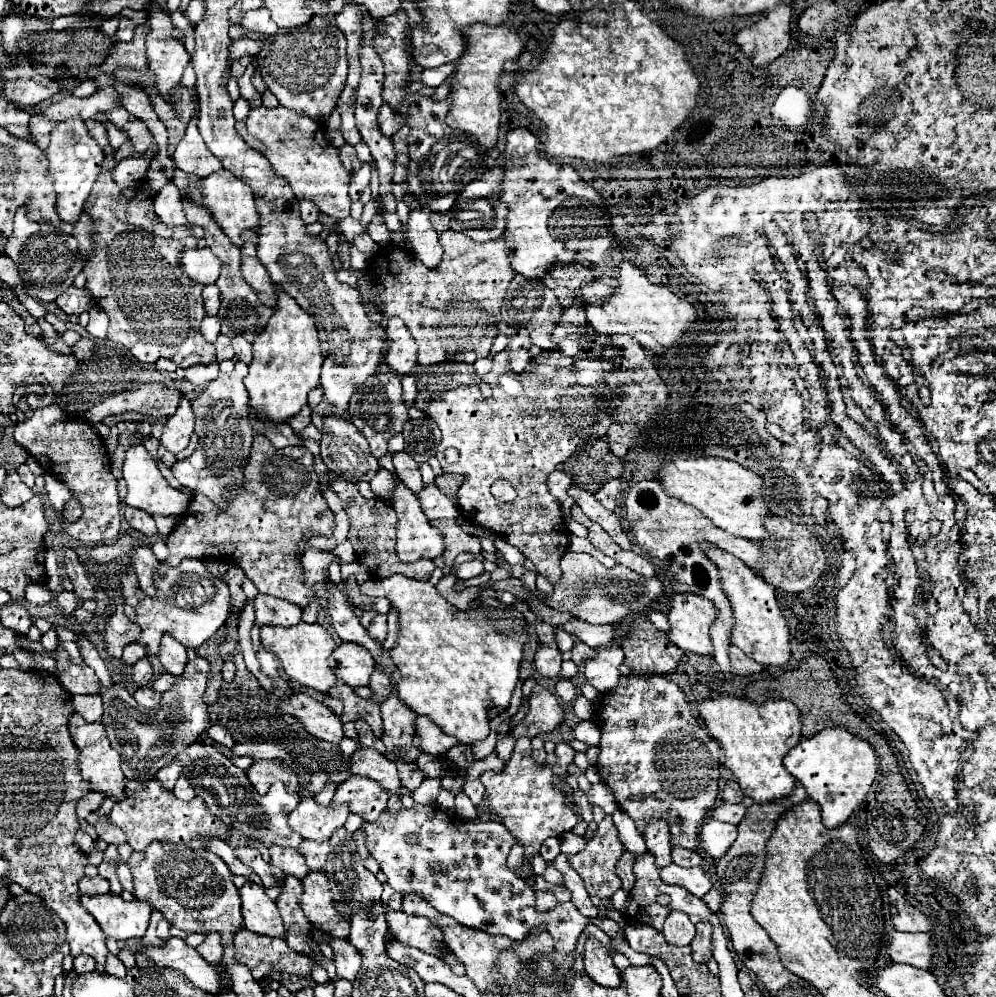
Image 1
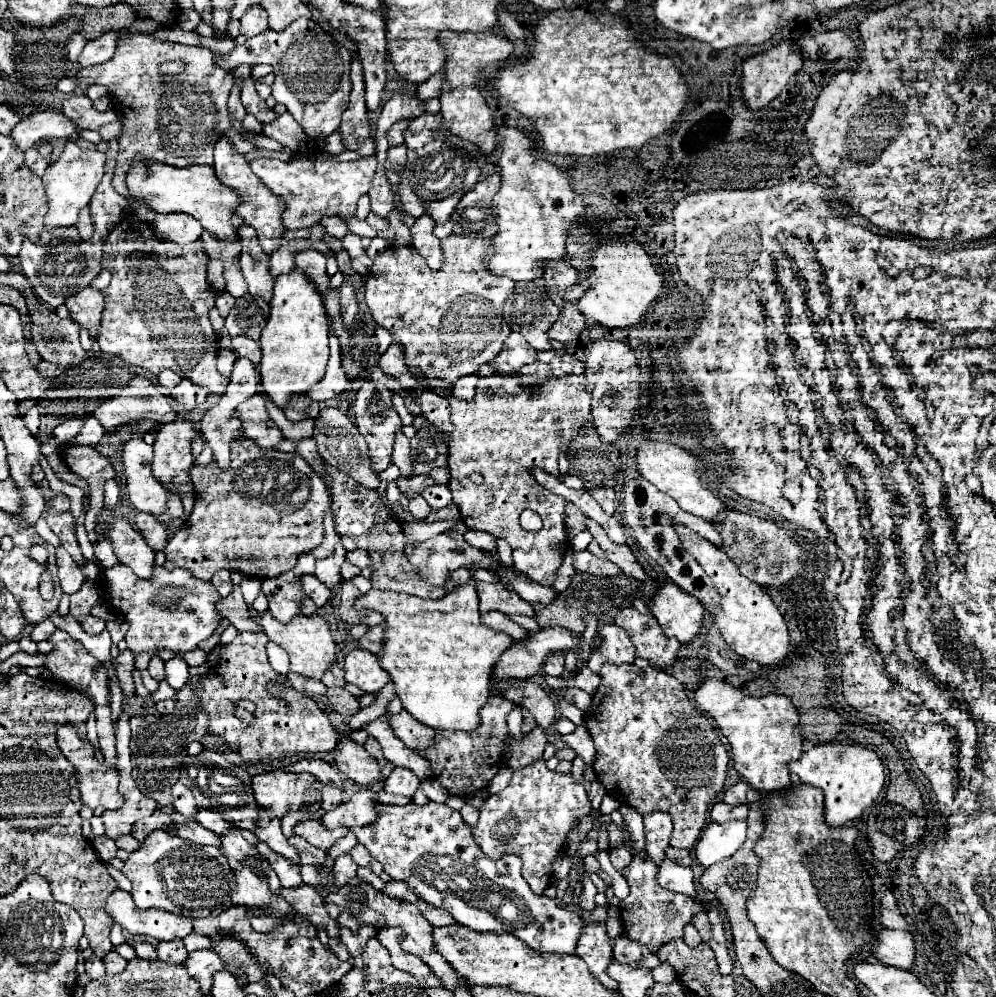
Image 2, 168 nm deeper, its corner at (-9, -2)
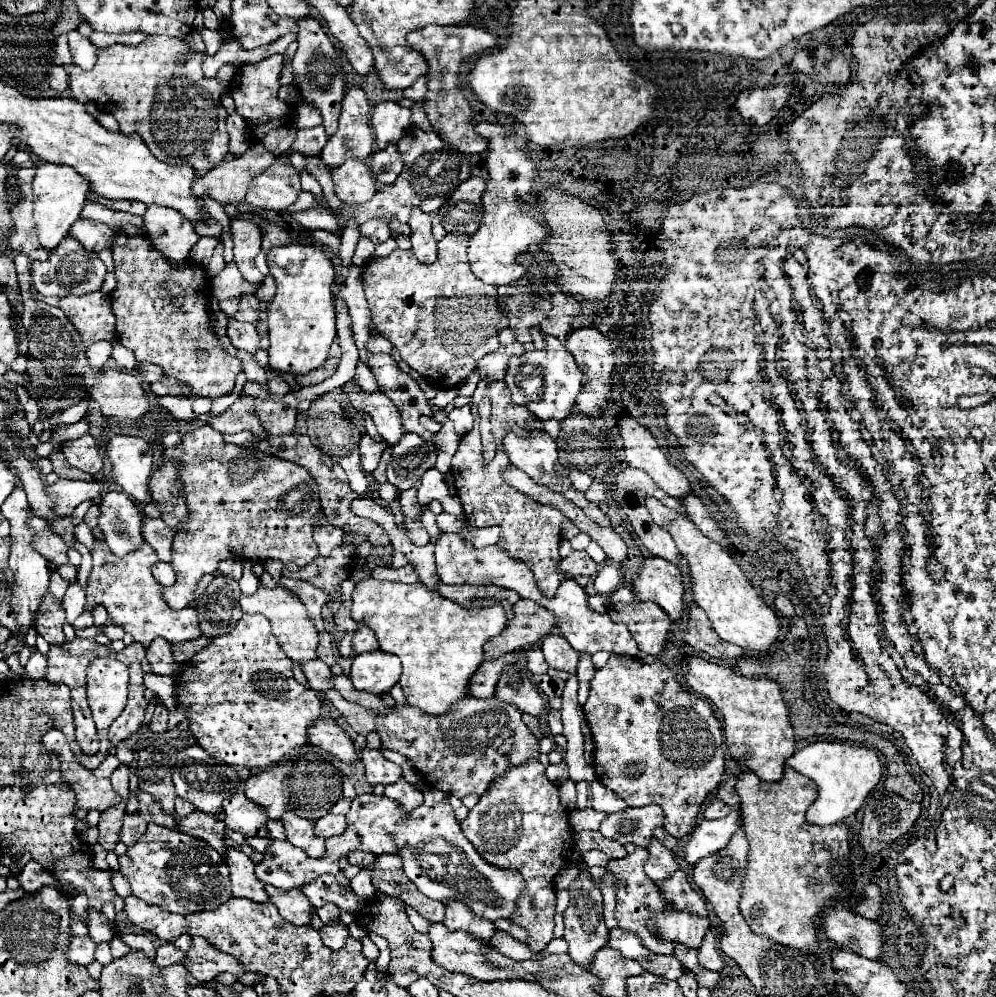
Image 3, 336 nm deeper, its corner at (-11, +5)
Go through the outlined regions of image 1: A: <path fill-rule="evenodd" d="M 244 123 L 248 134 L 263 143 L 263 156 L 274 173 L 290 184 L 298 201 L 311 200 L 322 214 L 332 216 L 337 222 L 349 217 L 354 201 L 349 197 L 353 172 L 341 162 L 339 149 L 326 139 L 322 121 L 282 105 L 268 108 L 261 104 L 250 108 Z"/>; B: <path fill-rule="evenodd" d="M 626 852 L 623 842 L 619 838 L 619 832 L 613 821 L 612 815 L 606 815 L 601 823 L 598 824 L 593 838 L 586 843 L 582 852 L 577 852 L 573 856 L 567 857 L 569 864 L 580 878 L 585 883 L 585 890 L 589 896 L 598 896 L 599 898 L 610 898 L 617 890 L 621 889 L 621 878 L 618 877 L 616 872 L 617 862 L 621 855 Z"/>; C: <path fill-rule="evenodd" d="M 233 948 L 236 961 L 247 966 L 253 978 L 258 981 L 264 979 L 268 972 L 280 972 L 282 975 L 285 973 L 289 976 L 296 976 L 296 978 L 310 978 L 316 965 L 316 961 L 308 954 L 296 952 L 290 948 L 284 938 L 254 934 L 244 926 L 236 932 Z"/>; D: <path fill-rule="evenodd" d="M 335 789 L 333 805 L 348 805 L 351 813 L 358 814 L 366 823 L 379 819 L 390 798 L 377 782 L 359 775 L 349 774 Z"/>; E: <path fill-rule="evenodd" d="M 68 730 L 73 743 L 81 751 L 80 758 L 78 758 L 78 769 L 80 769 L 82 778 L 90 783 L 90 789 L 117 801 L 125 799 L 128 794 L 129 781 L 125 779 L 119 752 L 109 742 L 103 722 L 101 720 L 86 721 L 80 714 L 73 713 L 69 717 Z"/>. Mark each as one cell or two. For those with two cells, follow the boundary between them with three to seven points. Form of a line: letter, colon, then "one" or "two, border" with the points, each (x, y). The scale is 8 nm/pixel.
A: one
B: one
C: one
D: one
E: one

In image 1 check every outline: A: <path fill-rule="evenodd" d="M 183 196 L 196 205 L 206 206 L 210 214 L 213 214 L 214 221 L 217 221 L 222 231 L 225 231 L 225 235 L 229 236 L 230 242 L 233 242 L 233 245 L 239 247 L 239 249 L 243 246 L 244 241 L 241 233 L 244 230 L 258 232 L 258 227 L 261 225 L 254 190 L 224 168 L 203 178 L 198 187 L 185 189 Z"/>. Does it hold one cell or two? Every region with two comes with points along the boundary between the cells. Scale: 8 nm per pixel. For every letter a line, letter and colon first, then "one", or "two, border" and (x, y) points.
A: one

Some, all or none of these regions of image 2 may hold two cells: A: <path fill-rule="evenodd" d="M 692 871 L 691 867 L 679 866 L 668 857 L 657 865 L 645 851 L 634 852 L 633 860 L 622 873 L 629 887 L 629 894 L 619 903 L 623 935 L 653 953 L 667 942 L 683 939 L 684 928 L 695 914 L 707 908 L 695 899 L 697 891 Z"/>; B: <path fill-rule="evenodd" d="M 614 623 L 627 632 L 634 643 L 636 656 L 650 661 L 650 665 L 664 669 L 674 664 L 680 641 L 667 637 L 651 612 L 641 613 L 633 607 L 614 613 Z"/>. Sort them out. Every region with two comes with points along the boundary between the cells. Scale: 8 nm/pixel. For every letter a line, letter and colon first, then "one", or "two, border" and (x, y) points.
A: two, border (658, 865), (655, 880), (660, 885), (672, 891), (689, 895), (694, 899)
B: one

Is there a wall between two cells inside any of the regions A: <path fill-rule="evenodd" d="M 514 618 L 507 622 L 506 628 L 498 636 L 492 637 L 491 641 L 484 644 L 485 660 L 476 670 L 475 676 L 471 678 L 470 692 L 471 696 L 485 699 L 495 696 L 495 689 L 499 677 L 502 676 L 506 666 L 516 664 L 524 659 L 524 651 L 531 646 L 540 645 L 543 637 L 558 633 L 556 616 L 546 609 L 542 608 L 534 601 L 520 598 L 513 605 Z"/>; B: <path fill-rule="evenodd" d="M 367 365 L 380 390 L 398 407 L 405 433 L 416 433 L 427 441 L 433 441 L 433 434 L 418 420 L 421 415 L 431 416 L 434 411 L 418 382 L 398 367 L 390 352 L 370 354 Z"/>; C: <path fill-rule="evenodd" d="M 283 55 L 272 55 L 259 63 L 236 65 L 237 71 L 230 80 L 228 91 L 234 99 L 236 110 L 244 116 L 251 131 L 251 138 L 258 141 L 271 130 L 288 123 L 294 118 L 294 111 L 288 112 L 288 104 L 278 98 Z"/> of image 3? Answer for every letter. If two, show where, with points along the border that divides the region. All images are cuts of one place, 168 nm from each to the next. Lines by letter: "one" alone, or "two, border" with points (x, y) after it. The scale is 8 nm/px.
A: two, border (523, 651), (521, 649), (509, 650), (495, 658), (485, 660)
B: one
C: one

